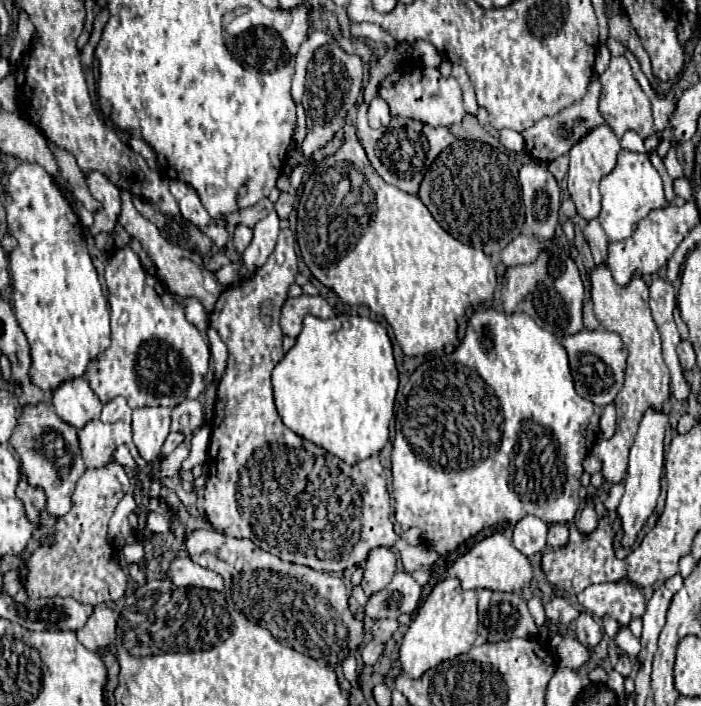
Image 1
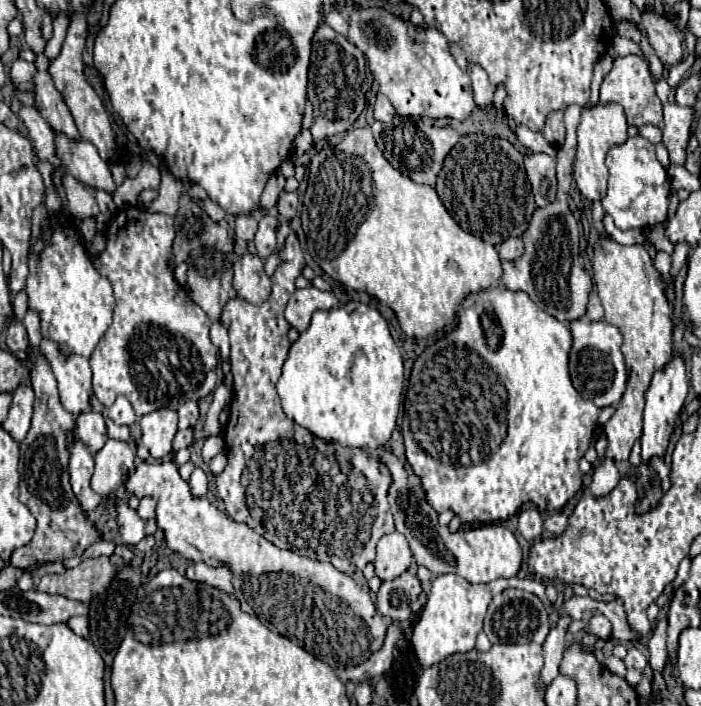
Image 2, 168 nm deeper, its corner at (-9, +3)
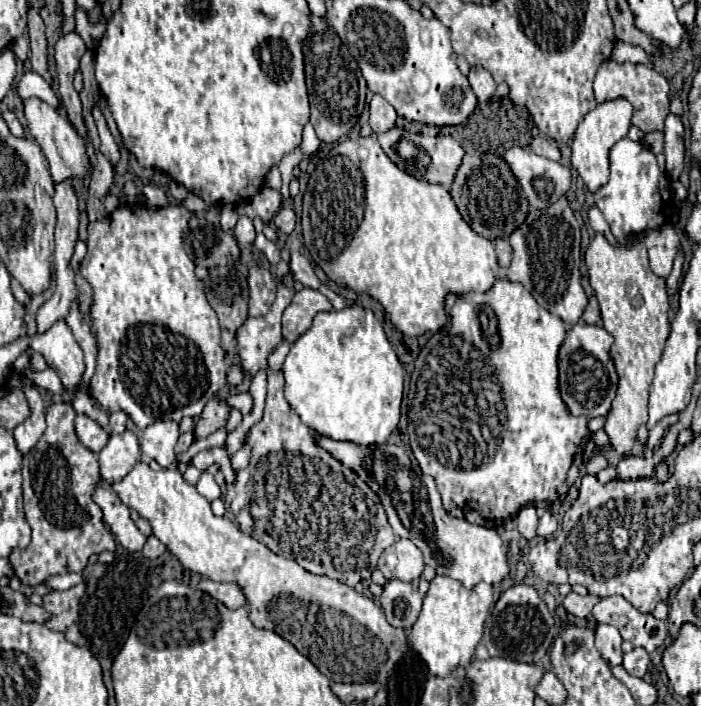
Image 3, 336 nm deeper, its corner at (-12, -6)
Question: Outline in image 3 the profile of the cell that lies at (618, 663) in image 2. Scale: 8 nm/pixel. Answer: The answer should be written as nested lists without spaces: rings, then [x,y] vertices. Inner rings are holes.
[[[598,624],[594,632],[596,632],[596,648],[602,654],[602,658],[610,664],[610,667],[622,664],[622,650],[620,650],[622,638],[620,638],[620,632],[616,630],[616,626]]]

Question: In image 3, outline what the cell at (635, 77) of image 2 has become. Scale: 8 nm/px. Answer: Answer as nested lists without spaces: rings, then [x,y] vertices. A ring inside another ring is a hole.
[[[612,60],[604,62],[604,66],[600,66],[596,80],[594,80],[594,96],[596,102],[608,102],[608,100],[616,100],[616,98],[626,98],[632,108],[632,124],[638,126],[644,134],[654,132],[654,130],[664,130],[664,120],[668,116],[668,106],[670,106],[670,88],[668,88],[668,80],[664,76],[660,76],[656,70],[650,70],[642,64],[616,64]]]

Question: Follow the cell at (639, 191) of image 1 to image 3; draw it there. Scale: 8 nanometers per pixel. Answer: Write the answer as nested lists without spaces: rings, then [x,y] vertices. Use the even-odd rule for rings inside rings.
[[[622,138],[610,150],[610,180],[596,194],[596,206],[608,220],[616,238],[642,234],[664,226],[672,214],[672,188],[664,172],[656,164],[656,156],[642,144]]]

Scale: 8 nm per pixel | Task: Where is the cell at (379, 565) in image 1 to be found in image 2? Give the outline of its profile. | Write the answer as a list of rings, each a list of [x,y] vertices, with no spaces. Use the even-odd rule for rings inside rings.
[[[389,533],[381,537],[377,543],[377,557],[375,557],[375,575],[381,581],[391,581],[397,575],[405,573],[413,563],[413,555],[409,543],[401,533]]]

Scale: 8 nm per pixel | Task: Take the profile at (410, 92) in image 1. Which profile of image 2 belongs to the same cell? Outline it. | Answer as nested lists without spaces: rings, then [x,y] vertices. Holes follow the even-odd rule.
[[[339,5],[339,13],[349,23],[349,43],[357,45],[367,57],[369,71],[379,83],[379,93],[387,95],[397,115],[403,117],[449,117],[467,119],[475,109],[471,79],[449,51],[447,37],[429,25],[419,29],[411,21],[389,13],[385,7]]]

